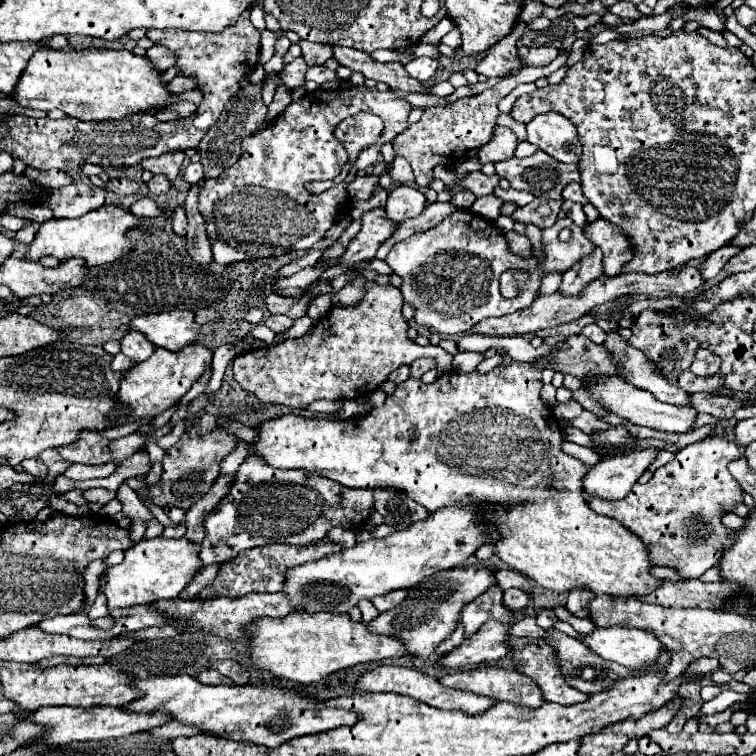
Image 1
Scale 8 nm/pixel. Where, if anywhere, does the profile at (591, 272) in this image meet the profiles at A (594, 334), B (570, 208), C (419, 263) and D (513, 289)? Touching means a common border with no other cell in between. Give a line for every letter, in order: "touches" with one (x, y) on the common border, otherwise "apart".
A: apart
B: apart
C: touches (579, 260)
D: apart

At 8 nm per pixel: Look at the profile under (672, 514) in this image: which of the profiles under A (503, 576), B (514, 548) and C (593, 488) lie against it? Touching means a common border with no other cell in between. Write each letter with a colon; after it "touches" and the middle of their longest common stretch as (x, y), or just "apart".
A: apart
B: touches (622, 526)
C: touches (612, 499)

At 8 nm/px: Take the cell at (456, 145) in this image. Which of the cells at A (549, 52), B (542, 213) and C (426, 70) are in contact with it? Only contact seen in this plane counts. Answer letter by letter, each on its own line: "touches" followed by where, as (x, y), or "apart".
A: touches (543, 66)
B: apart
C: apart

